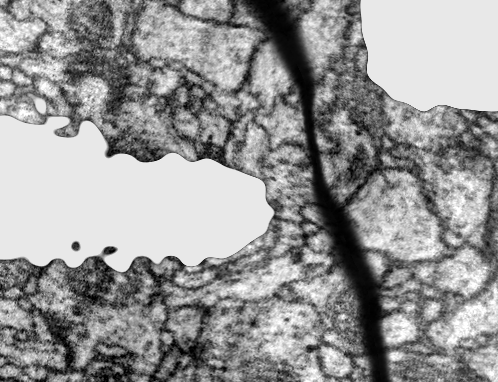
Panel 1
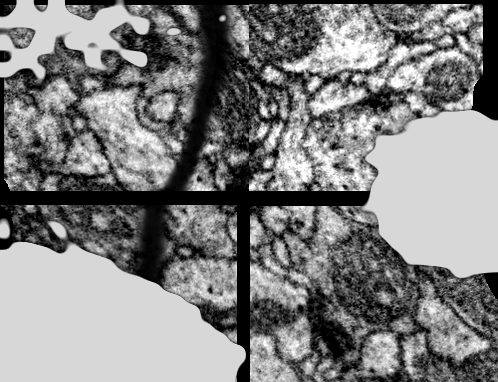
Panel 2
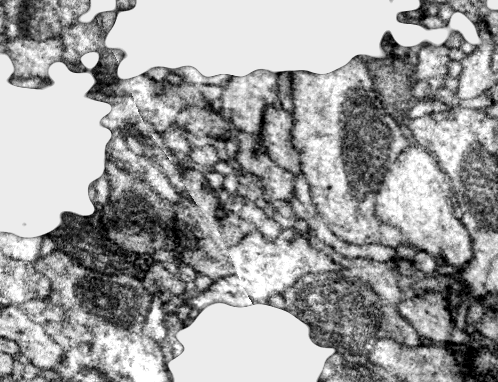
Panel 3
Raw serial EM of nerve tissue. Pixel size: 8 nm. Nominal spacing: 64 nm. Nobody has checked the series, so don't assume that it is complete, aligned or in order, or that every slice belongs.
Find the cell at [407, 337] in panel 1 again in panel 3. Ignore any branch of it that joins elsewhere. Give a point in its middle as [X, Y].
[429, 313]

